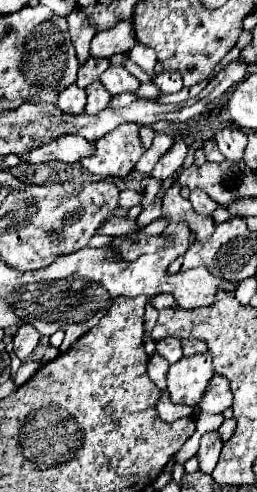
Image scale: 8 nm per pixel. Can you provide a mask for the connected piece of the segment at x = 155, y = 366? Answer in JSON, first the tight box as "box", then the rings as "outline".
{"box":[147,353,169,391],"outline":[[[155,353],[155,355],[149,359],[149,365],[147,365],[149,377],[151,377],[151,379],[157,383],[157,387],[163,389],[163,391],[167,391],[167,381],[163,379],[167,369],[169,369],[169,363],[167,363],[167,359],[163,359],[161,355]]]}

